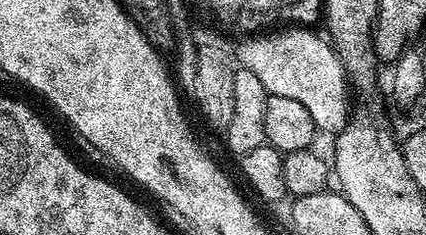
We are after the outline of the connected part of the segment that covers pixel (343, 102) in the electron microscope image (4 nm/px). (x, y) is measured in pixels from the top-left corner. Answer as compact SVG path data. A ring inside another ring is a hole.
M290 25L284 30L270 29L258 33L255 39L246 39L236 47L236 59L239 64L252 73L264 85L267 95L289 97L291 101L300 101L308 113L312 113L312 121L319 132L337 133L346 126L352 115L350 95L352 87L338 60L333 46L316 32L302 25Z

